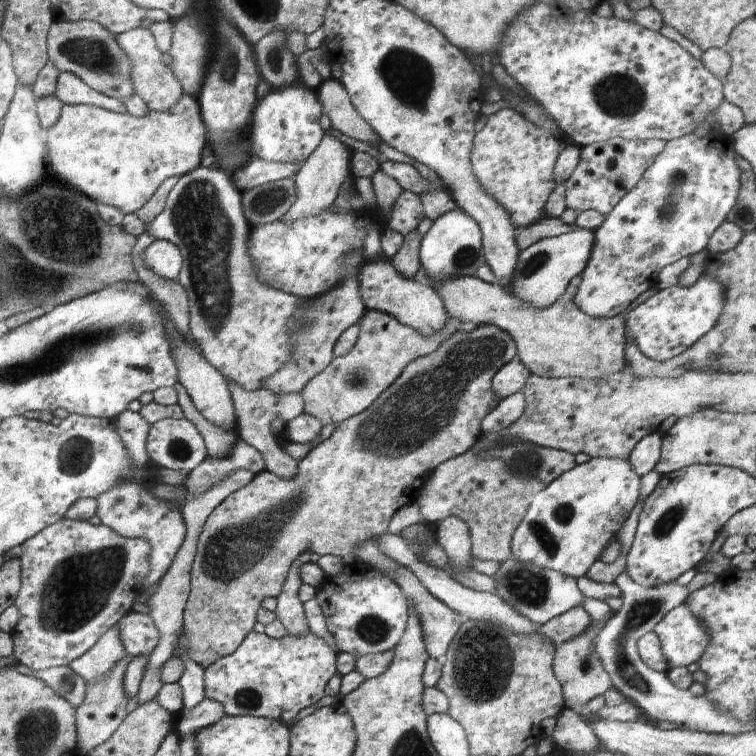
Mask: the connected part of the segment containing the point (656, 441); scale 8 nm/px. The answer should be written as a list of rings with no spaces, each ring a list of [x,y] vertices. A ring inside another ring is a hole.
[[[663,430],[647,435],[639,441],[638,446],[629,455],[628,462],[632,464],[634,472],[638,476],[644,476],[659,464],[663,454]]]

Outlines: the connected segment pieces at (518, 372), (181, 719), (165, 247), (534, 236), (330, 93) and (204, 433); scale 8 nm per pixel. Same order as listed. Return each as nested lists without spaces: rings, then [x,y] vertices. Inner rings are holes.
[[[518,358],[504,364],[504,367],[496,372],[492,383],[496,398],[501,401],[508,395],[522,391],[530,375],[530,370]]]
[[[207,696],[194,708],[188,712],[182,712],[174,721],[174,732],[178,734],[176,738],[182,740],[192,734],[203,730],[212,724],[216,724],[225,715],[224,708],[220,702],[209,699]]]
[[[164,239],[153,240],[142,252],[142,260],[148,270],[168,280],[176,281],[183,268],[183,253],[175,244]]]
[[[544,216],[528,228],[516,228],[516,240],[519,241],[519,250],[524,250],[539,240],[572,232],[575,228],[575,224],[566,224],[560,218]]]
[[[338,79],[324,80],[316,92],[318,92],[320,106],[324,108],[324,114],[328,116],[334,130],[378,149],[379,138],[375,129],[359,115],[350,102],[346,88]]]
[[[179,382],[174,384],[174,388],[178,393],[178,404],[183,410],[184,417],[196,425],[196,428],[200,431],[200,436],[204,438],[207,456],[209,458],[224,458],[224,456],[232,450],[232,446],[234,446],[234,442],[238,439],[238,435],[232,434],[232,432],[226,432],[226,430],[222,430],[222,428],[216,428],[216,424],[210,424],[208,420],[194,408],[194,404],[192,404],[190,400],[190,395]]]

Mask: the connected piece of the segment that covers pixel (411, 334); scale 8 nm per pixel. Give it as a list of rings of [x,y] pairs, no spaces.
[[[367,309],[366,314],[363,315],[358,324],[360,332],[354,348],[343,357],[335,357],[326,370],[316,375],[301,392],[305,404],[305,413],[316,417],[320,420],[321,425],[342,424],[344,420],[366,411],[403,374],[403,370],[408,364],[434,352],[439,343],[460,329],[461,322],[449,316],[448,324],[440,332],[434,332],[432,336],[422,336],[415,328],[410,328],[410,326],[396,320],[395,316],[382,311]]]

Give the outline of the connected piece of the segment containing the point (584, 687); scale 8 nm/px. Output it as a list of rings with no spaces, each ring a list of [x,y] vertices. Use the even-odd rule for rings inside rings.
[[[593,621],[592,628],[588,628],[588,632],[583,632],[574,640],[559,644],[555,648],[554,671],[562,685],[567,709],[585,708],[586,703],[594,696],[600,696],[613,687],[612,677],[608,676],[608,672],[604,670],[604,665],[598,660],[598,654],[592,650],[594,640],[596,640],[598,632],[604,628],[604,624],[605,622]]]

